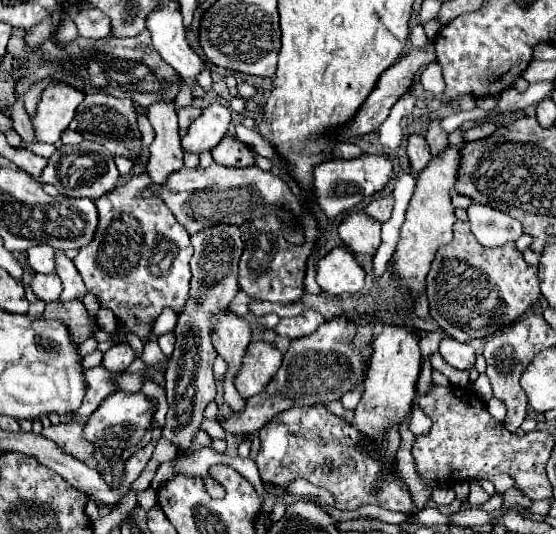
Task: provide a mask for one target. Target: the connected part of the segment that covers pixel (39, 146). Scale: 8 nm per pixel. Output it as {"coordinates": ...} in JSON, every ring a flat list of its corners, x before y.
{"coordinates":[[22,142,22,147,24,149,29,149,29,151,33,151,33,153,39,156,45,157,46,159,49,159,56,152,54,145,41,142,29,144]]}

